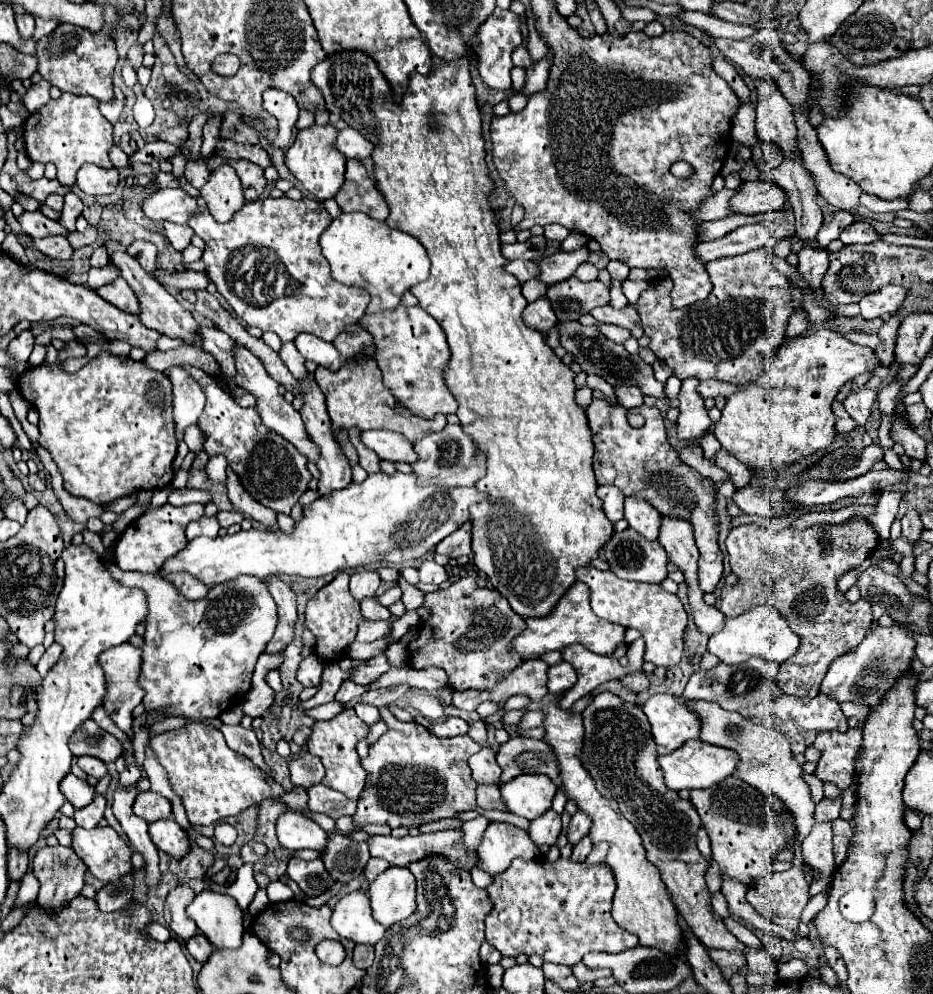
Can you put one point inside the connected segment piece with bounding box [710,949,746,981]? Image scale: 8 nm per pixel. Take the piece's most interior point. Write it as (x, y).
(729, 963)

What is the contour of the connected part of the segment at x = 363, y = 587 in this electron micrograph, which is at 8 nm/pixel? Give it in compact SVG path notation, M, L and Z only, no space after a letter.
M356 571L356 573L352 573L350 591L358 601L362 601L364 597L376 595L378 585L380 585L380 577L374 571Z

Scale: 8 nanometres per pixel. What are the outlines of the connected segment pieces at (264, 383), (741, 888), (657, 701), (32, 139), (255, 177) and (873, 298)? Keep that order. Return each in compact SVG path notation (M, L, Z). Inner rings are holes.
M234 341L234 359L236 359L236 371L238 371L238 373L236 373L233 380L228 381L223 378L225 383L231 389L234 387L242 387L242 389L250 391L250 393L256 397L256 401L258 401L256 409L258 409L258 413L260 413L260 417L262 417L262 423L264 423L270 431L282 435L288 443L292 443L310 463L318 463L318 459L320 459L318 445L308 437L300 413L298 413L290 403L286 403L284 397L278 393L278 383L266 373L264 363L262 363L252 351L248 351L244 345L240 345L240 343L236 343L236 341Z
M722 875L722 895L726 897L732 915L736 915L736 917L752 923L754 927L758 927L758 929L762 929L766 933L774 933L774 935L778 935L778 937L794 943L796 941L794 931L790 931L790 929L778 929L778 925L770 925L770 921L762 921L762 917L758 917L758 913L754 913L752 905L746 901L746 891L748 891L748 887L744 883L740 883L740 881L732 879L732 877Z
M668 693L652 695L642 705L642 711L652 725L658 755L666 755L678 749L688 739L700 739L702 719L680 697Z
M62 93L58 101L52 101L34 113L26 123L26 153L32 161L48 163L52 161L58 171L60 185L74 185L76 169L84 163L94 163L98 167L114 167L108 159L108 149L112 147L112 123L102 117L98 111L98 101L94 97L78 97L72 93ZM34 121L34 123L30 123Z
M216 157L216 159L210 159L210 169L214 169L214 167L218 167L218 165L222 165L222 163L228 163L228 165L232 165L234 169L236 169L236 173L238 173L238 177L240 177L240 181L242 181L242 187L244 187L244 197L246 197L246 201L252 201L252 199L258 199L258 195L266 189L266 179L264 179L264 171L262 171L262 167L258 167L258 165L254 165L254 163L250 163L250 161L230 161L230 159L220 159L220 157Z
M888 285L886 289L880 289L878 293L862 297L862 301L858 303L860 305L860 315L864 319L894 315L896 309L902 305L902 301L904 301L904 289Z

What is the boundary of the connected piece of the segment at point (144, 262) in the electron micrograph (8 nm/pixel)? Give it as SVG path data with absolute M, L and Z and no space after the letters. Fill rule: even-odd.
M138 239L138 241L134 241L134 243L130 243L130 245L126 247L126 253L130 253L132 257L136 257L138 263L146 269L146 273L150 273L150 269L154 269L154 265L156 265L158 249L156 249L156 245L150 243L150 241Z

